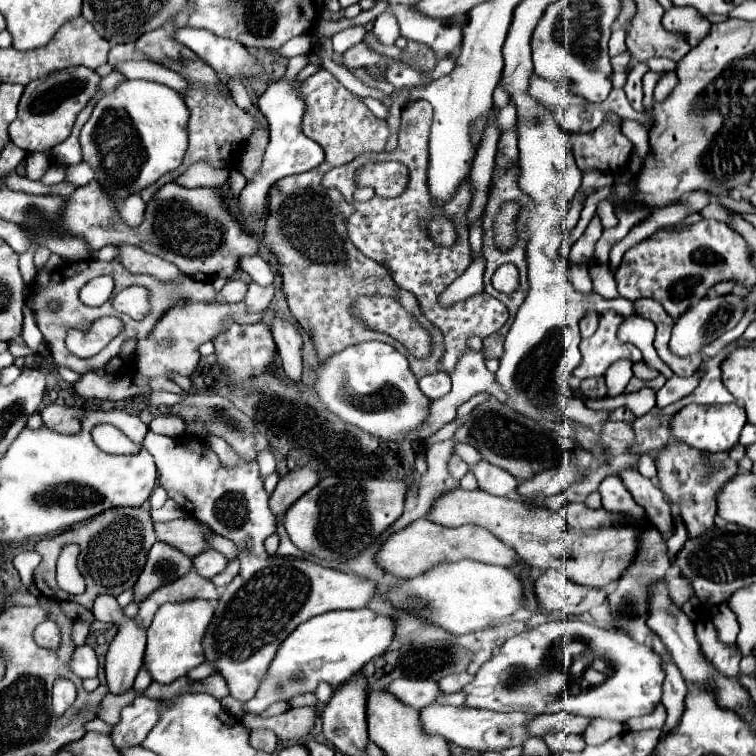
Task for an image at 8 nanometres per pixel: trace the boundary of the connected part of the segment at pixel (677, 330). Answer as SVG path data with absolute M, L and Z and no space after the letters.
M727 294L727 296L717 296L717 298L703 298L703 300L699 300L699 304L695 304L691 310L687 310L683 316L677 318L669 348L675 354L681 354L681 356L699 352L699 348L703 344L709 344L715 338L719 338L721 334L725 334L727 330L735 328L737 322L743 318L745 310L747 310L745 298L737 296L737 294Z

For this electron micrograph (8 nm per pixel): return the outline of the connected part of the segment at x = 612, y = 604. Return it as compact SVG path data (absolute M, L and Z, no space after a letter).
M653 526L647 530L639 530L639 552L635 554L635 560L629 564L629 568L621 574L617 588L607 596L609 612L617 620L617 628L623 630L627 636L631 636L635 642L657 648L661 654L667 652L663 642L655 636L655 632L651 632L651 628L647 628L647 588L651 588L655 580L665 580L665 574L671 566L665 548L667 548L667 540Z

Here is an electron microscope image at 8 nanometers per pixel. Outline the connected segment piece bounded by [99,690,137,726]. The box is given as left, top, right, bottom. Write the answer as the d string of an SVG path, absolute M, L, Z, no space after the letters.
M129 690L125 694L119 694L119 696L113 696L113 694L105 694L105 698L101 700L101 706L99 706L99 718L111 726L115 726L119 722L119 712L123 706L131 704L135 700L135 690Z

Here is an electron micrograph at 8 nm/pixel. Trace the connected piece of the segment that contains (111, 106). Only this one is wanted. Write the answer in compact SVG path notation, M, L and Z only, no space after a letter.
M123 80L97 100L91 118L85 122L81 130L83 160L93 166L95 176L105 192L115 200L123 200L127 194L139 192L181 164L187 148L187 120L189 110L183 102L183 96L179 96L175 90L149 80Z

